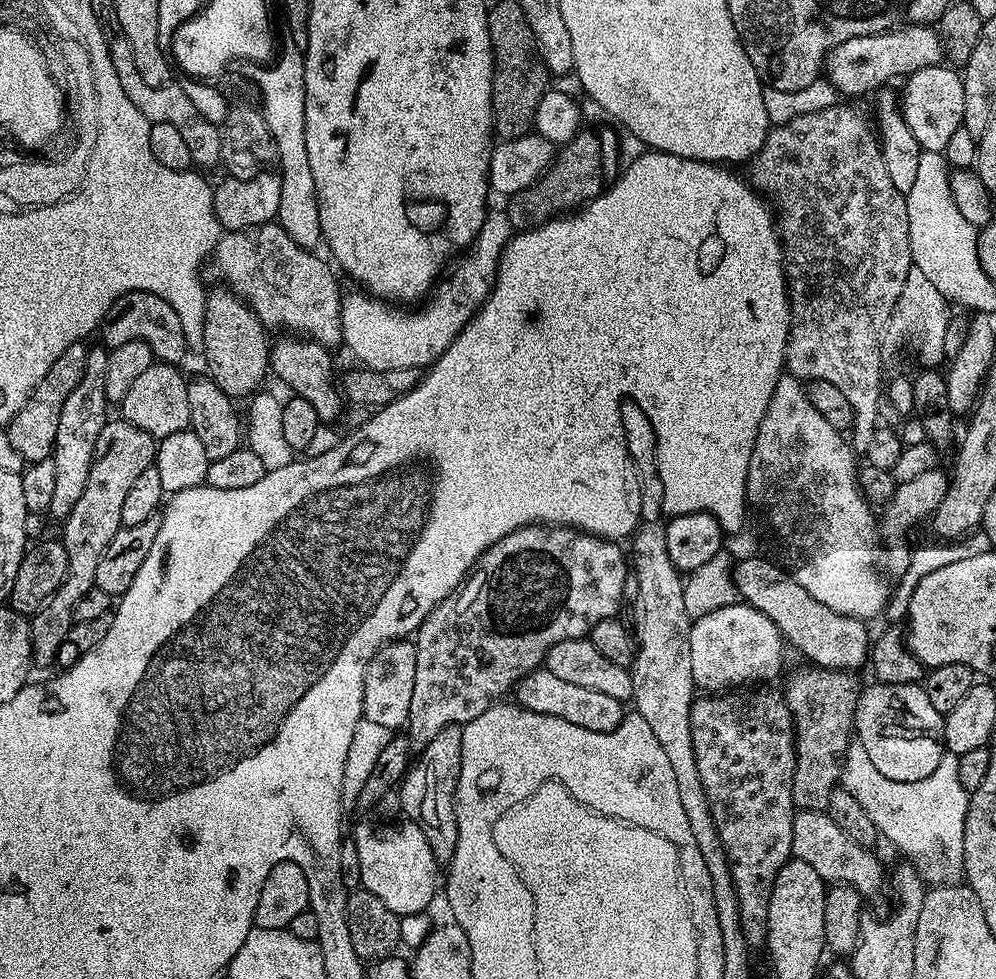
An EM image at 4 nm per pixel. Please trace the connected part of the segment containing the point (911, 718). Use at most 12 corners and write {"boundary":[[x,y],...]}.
{"boundary":[[872,682],[854,736],[875,769],[938,769],[944,716],[920,684]]}

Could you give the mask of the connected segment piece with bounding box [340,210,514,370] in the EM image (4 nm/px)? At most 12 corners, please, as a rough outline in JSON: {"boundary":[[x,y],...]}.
{"boundary":[[489,211],[427,297],[340,302],[365,368],[427,369],[492,293],[514,229]]}

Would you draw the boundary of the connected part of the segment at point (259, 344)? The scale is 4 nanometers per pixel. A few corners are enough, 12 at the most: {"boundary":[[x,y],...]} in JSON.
{"boundary":[[231,288],[206,295],[207,375],[251,397],[270,372],[270,339]]}

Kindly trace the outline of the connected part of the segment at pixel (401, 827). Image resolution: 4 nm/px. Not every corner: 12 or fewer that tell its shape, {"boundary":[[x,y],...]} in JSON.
{"boundary":[[411,822],[354,833],[360,882],[396,916],[438,896],[438,861]]}

